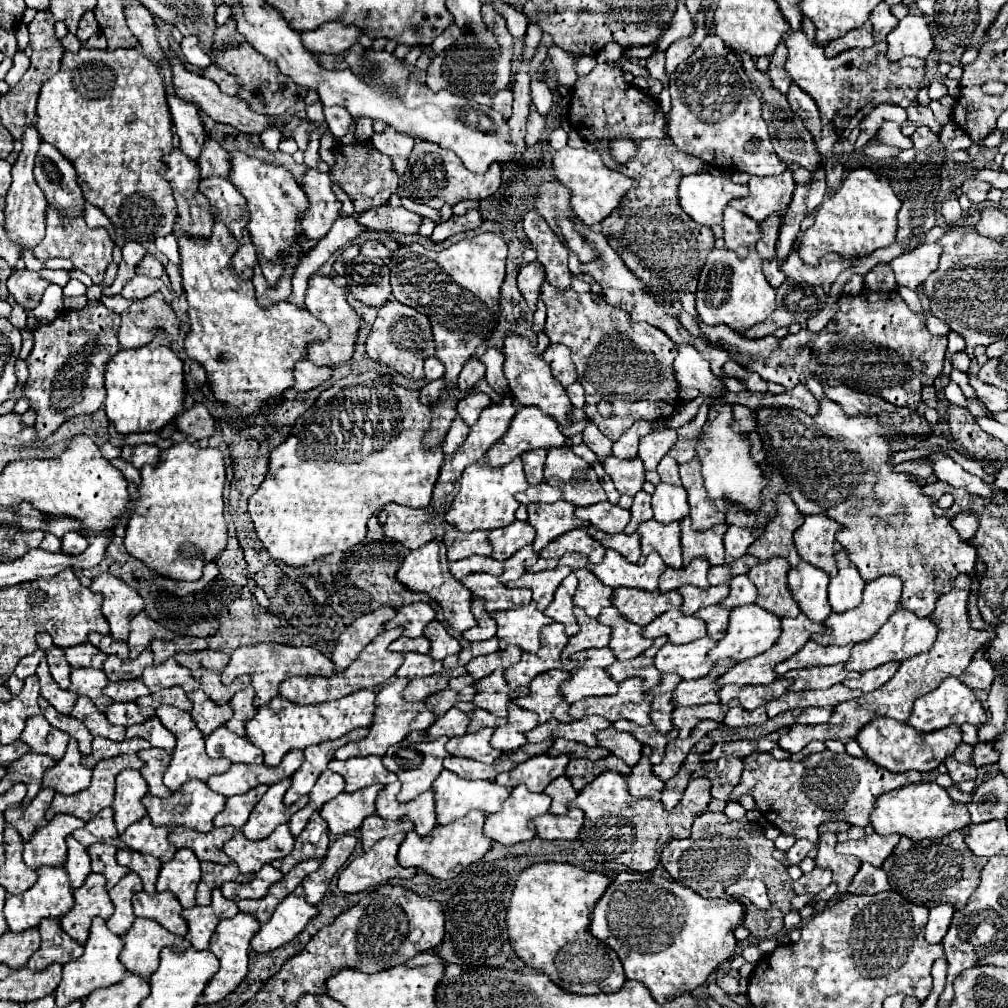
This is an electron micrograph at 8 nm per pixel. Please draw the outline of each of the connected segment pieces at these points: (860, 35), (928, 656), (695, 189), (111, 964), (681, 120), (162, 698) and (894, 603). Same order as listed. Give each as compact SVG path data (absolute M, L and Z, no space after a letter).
M865 22L859 30L849 30L843 38L829 42L825 46L825 54L827 54L827 58L833 58L839 52L851 50L851 48L869 48L871 44L873 44L873 26L869 22Z
M963 574L957 576L954 580L953 590L944 594L939 594L937 598L937 606L933 610L933 618L939 626L939 634L935 644L931 646L929 652L923 654L923 658L909 658L907 662L903 662L897 670L897 674L879 690L863 694L861 698L855 698L851 702L843 702L835 708L833 716L829 722L825 724L815 724L815 726L803 726L803 724L795 724L789 728L789 732L779 738L779 748L787 750L787 752L801 752L809 742L813 740L837 740L837 738L849 738L853 740L859 730L869 724L873 718L877 716L889 716L901 722L907 722L907 718L911 716L911 708L913 702L931 692L933 688L937 688L941 684L943 678L947 676L959 676L963 674L963 670L969 666L969 662L973 660L975 652L991 640L991 630L975 630L967 618L967 598L971 594L971 576Z
M691 174L679 184L681 208L701 226L715 226L723 220L723 208L733 198L747 196L747 186L733 184L729 176Z
M93 918L93 924L91 924L91 934L87 938L87 944L85 944L85 952L81 958L77 960L71 960L67 964L63 964L63 978L61 978L61 984L57 986L55 990L55 998L57 998L57 1004L59 1006L67 1006L69 1002L73 1000L83 1000L87 998L93 990L97 988L107 988L107 986L113 986L117 982L121 982L127 974L127 968L121 964L119 960L119 952L123 948L123 940L121 936L115 936L103 918Z
M705 36L695 52L671 74L669 92L671 114L667 130L673 144L685 154L701 158L711 168L737 170L755 176L775 176L791 170L797 186L813 180L809 170L789 162L779 162L779 158L775 158L767 124L761 116L761 102L751 90L751 82L741 66L739 56L727 50L721 38Z
M173 686L173 688L163 688L159 690L159 694L151 694L151 706L159 708L163 704L173 704L181 710L191 710L191 700L187 698L185 690L181 686Z
M879 576L879 578L871 580L871 582L865 586L863 602L861 602L857 608L847 610L847 612L843 612L843 614L835 614L835 612L833 612L833 614L825 620L827 630L815 634L813 640L817 640L819 644L849 644L849 642L869 640L869 638L887 622L887 618L899 608L901 588L903 588L903 582L901 582L899 576Z

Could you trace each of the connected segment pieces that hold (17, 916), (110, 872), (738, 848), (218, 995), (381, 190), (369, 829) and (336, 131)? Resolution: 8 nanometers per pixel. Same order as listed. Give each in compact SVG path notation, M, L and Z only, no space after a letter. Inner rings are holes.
M41 866L37 882L23 894L9 894L5 900L5 918L9 930L23 932L41 922L41 918L61 918L73 906L73 890L69 886L67 870L63 866Z
M91 844L87 852L91 856L93 872L99 872L107 878L107 888L113 888L129 872L127 866L119 866L115 858L117 848L111 844Z
M703 812L693 822L693 832L689 838L673 840L661 852L661 864L671 874L675 882L689 886L703 898L725 898L725 888L741 878L761 878L767 884L767 894L771 908L767 912L749 912L747 930L751 936L775 938L783 932L783 916L791 910L791 900L795 892L791 890L793 880L787 868L773 858L773 842L765 838L763 828L747 818L729 820L723 812Z
M239 912L235 918L231 920L221 920L215 934L211 936L211 946L209 950L219 958L221 962L221 968L219 972L209 980L209 984L205 986L203 994L207 998L207 1002L219 1002L221 998L225 998L229 992L233 992L239 982L247 976L247 960L249 960L249 942L253 938L253 934L259 930L259 922L253 914L247 914L247 912Z
M369 144L339 145L334 149L334 154L335 166L329 170L329 176L351 198L351 202L355 204L355 212L365 212L385 204L389 196L397 190L399 176L393 170L391 158L387 154L381 154Z
M373 814L373 816L365 818L363 824L361 824L363 850L367 852L381 838L393 836L397 832L411 832L411 830L413 830L411 822L405 822L405 820L383 820L377 814Z
M329 106L329 108L323 108L325 112L325 120L327 120L327 126L331 130L331 134L335 138L341 138L343 134L347 134L349 130L349 124L351 124L351 116L347 114L347 110L339 108L339 106Z

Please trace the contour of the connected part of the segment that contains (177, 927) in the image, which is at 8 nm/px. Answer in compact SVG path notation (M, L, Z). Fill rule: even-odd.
M145 890L137 892L133 898L133 910L137 916L153 918L173 934L185 936L187 934L187 922L181 916L181 904L171 892L157 892L155 896L149 896Z

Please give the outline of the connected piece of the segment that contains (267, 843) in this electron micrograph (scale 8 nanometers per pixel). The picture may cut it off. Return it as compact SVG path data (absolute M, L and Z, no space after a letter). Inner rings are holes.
M287 824L277 826L271 836L251 842L245 838L241 830L235 832L235 836L223 846L225 854L239 866L243 874L257 872L263 864L273 862L277 858L285 858L293 850L293 834Z

